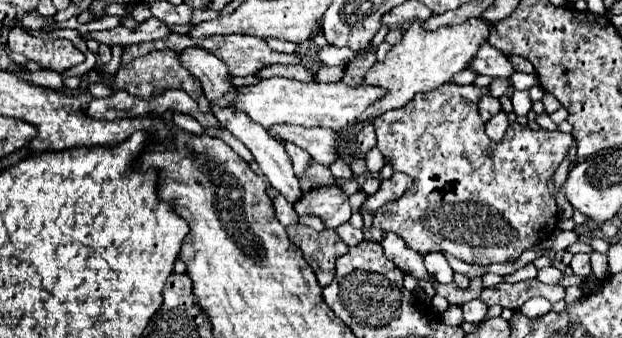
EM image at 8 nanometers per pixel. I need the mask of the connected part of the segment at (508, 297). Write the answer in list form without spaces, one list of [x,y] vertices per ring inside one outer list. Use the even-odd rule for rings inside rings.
[[[527,280],[527,282],[515,282],[515,284],[499,284],[495,288],[485,288],[481,292],[481,300],[487,304],[487,306],[493,306],[493,304],[499,304],[503,308],[509,308],[509,310],[519,310],[529,298],[533,296],[543,296],[547,298],[549,302],[559,302],[563,300],[565,296],[565,288],[557,286],[557,284],[541,284],[539,280]]]

